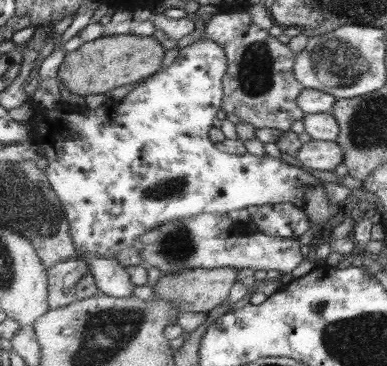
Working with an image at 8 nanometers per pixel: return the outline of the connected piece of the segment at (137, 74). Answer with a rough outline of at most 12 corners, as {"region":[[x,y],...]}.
{"region":[[113,35],[67,52],[59,85],[105,93],[159,69],[153,36]]}

